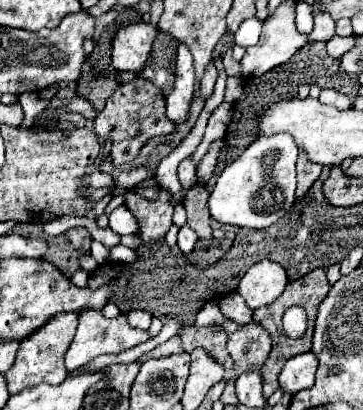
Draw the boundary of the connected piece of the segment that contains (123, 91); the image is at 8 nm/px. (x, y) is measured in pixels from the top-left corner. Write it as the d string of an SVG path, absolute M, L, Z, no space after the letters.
M135 78L131 82L121 82L105 108L95 118L95 134L101 140L111 140L111 160L115 166L129 164L141 150L141 146L153 138L175 130L175 124L165 116L165 96L145 78Z

